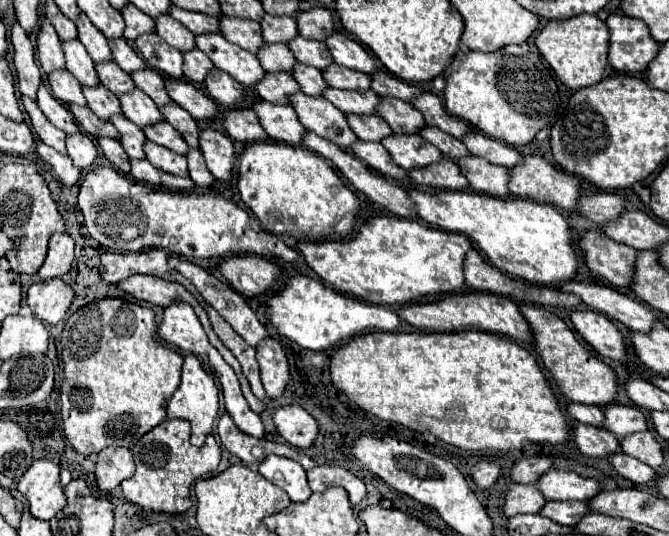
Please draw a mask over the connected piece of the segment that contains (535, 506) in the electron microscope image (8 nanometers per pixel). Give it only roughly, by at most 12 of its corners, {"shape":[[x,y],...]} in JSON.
{"shape":[[511,483],[505,515],[539,513],[547,499],[537,485]]}

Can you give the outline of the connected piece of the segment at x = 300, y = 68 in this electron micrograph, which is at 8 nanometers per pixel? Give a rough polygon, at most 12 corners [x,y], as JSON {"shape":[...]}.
{"shape":[[303,63],[291,69],[307,95],[321,95],[327,87],[321,71]]}

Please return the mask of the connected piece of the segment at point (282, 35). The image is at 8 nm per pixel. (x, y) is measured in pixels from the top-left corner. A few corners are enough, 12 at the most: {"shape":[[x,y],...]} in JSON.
{"shape":[[265,15],[261,35],[267,43],[297,37],[295,17]]}

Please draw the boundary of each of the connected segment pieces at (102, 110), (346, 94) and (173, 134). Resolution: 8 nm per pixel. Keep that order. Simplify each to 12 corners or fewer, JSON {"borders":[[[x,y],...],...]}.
{"borders":[[[83,87],[87,107],[109,119],[121,113],[117,97],[105,89]],[[327,87],[323,97],[343,113],[375,113],[377,93]],[[167,121],[143,127],[149,141],[185,155],[183,137]]]}

